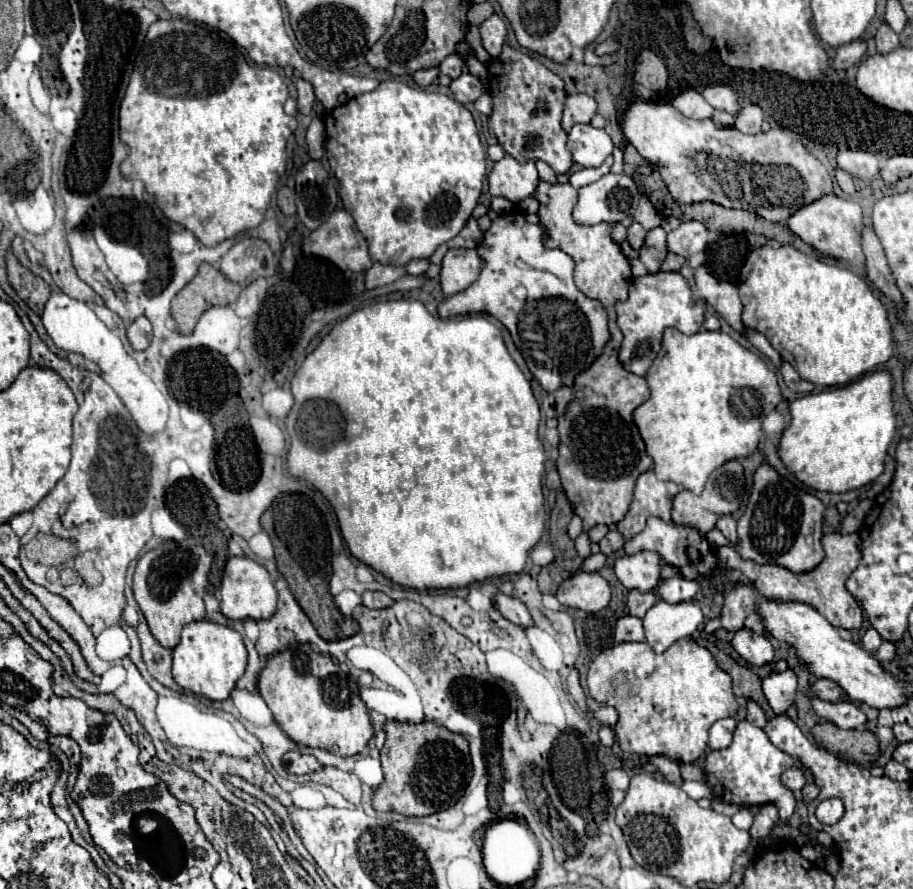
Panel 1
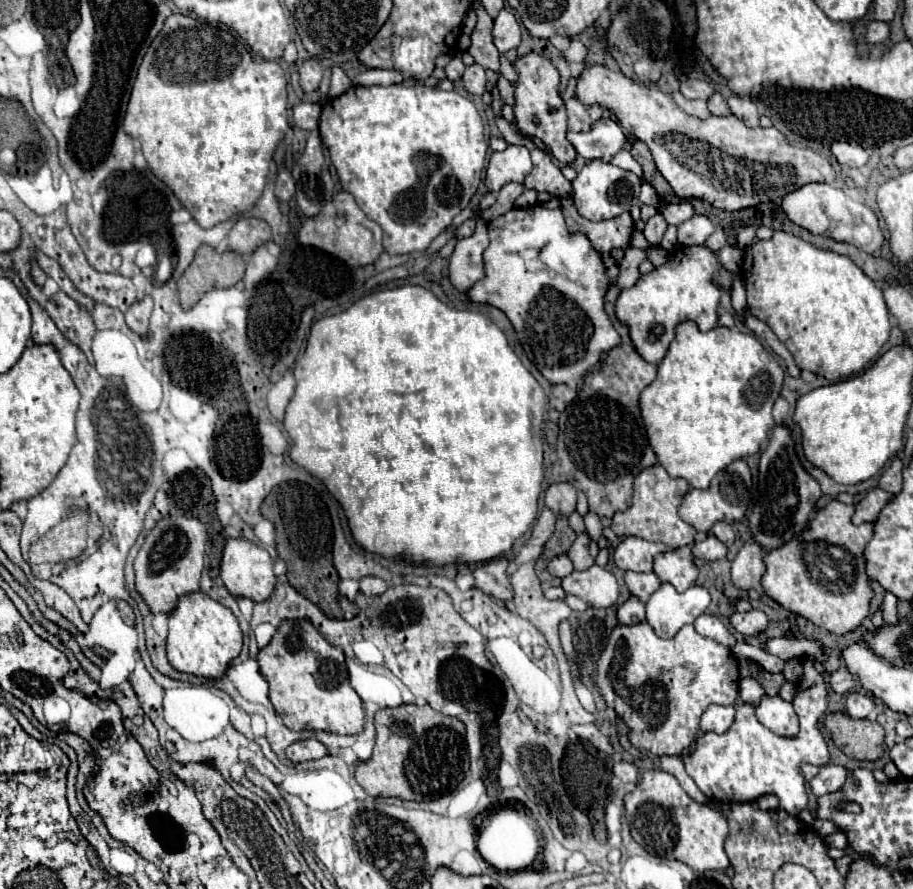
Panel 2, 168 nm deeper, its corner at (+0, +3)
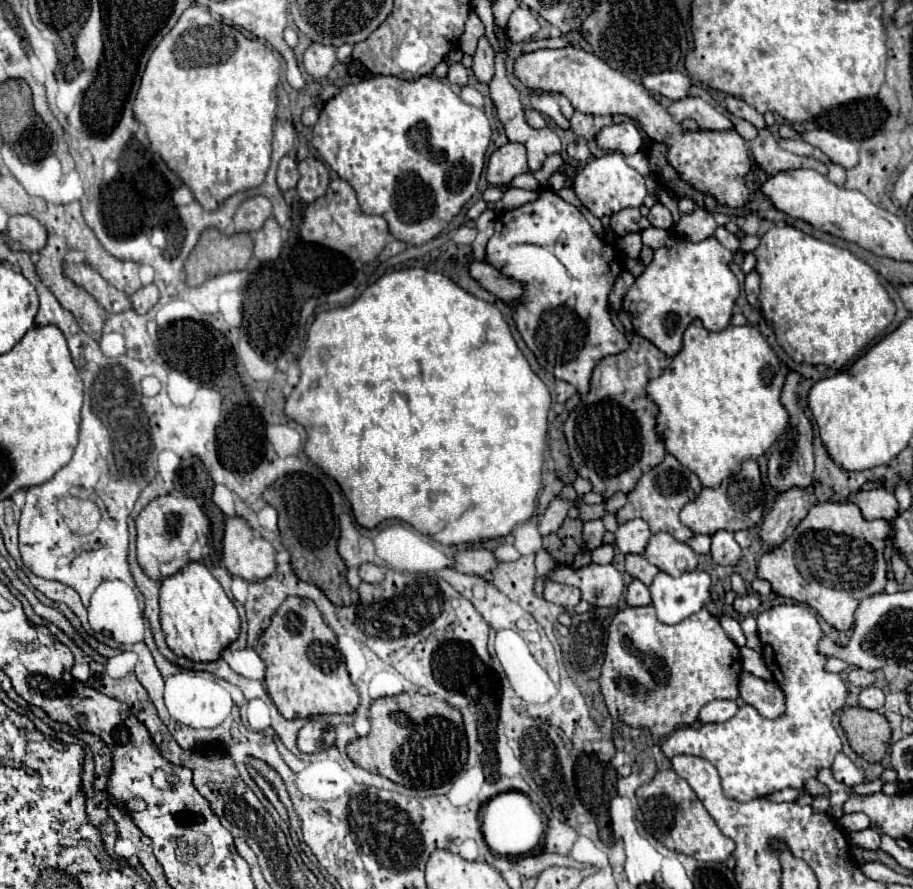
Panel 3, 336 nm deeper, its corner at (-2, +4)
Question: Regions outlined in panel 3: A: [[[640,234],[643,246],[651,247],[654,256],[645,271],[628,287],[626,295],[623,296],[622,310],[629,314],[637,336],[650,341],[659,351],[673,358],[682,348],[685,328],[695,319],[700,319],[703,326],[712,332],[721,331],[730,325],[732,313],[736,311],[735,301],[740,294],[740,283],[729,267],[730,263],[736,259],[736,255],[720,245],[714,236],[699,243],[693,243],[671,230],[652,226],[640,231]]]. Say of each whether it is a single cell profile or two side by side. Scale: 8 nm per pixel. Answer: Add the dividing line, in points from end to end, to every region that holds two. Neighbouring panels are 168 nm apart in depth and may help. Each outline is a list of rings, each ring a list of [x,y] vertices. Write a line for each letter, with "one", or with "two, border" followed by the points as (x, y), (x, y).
A: one

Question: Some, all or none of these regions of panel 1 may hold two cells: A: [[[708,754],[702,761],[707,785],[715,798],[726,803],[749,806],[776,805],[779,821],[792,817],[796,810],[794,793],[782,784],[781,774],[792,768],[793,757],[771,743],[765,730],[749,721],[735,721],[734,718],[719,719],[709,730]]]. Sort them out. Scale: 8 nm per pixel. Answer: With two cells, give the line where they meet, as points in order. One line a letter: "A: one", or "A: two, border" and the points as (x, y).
A: two, border (738, 722), (734, 728), (730, 743), (718, 750), (711, 749), (709, 751)

